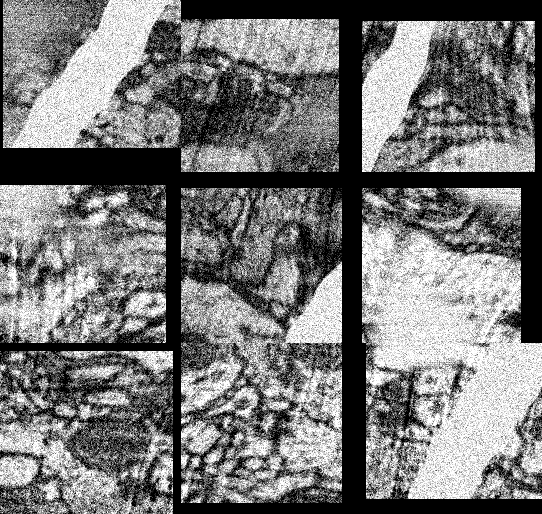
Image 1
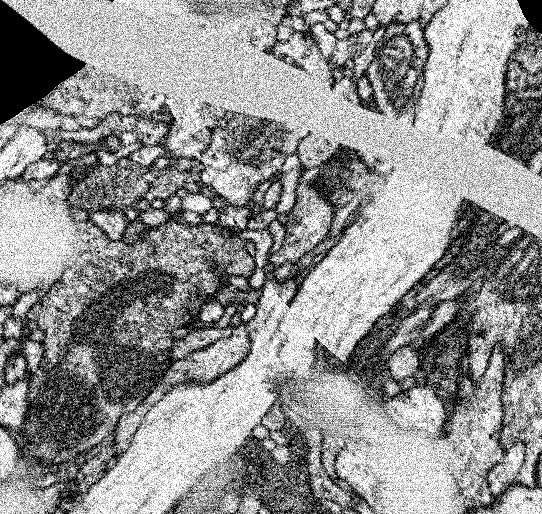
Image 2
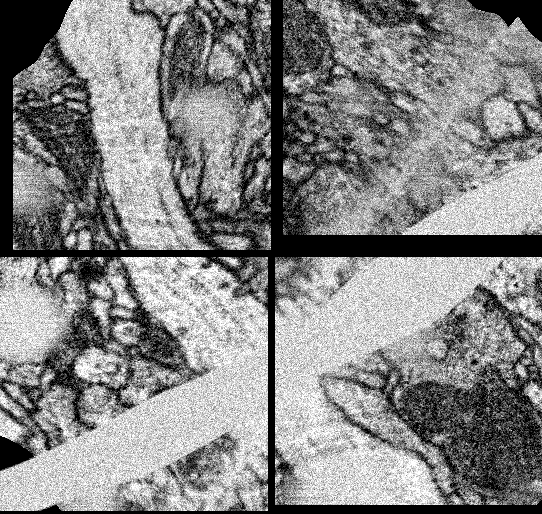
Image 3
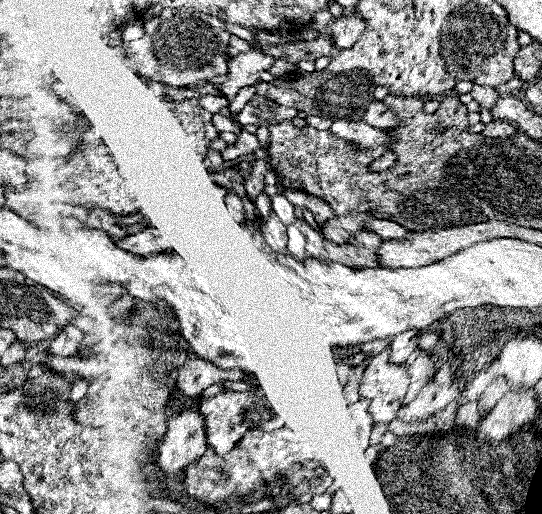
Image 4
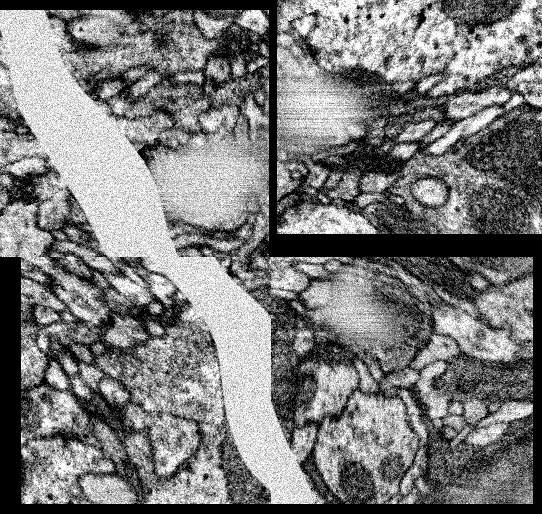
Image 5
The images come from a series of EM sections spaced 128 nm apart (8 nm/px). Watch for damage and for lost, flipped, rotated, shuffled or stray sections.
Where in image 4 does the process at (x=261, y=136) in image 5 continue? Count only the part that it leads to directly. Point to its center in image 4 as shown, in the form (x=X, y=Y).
(x=261, y=112)

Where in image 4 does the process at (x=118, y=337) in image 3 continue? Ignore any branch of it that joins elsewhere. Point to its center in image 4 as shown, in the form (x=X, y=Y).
(x=194, y=376)

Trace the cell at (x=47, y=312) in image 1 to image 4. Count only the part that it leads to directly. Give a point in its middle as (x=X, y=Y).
(x=180, y=49)

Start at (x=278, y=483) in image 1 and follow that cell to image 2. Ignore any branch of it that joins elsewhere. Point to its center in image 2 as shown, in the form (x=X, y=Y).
(x=364, y=59)

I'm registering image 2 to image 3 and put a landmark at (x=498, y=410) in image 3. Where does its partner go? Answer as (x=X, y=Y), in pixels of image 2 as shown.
(x=61, y=385)

